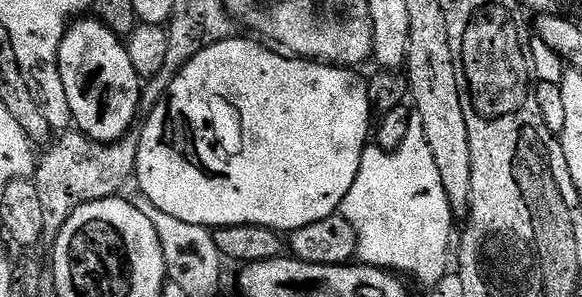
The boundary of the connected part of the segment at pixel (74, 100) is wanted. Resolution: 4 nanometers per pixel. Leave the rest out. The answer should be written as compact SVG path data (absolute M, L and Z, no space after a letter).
M94 16L73 21L60 45L60 75L72 122L81 134L96 142L119 142L133 129L136 113L141 113L142 79L130 64L128 47L106 24Z

